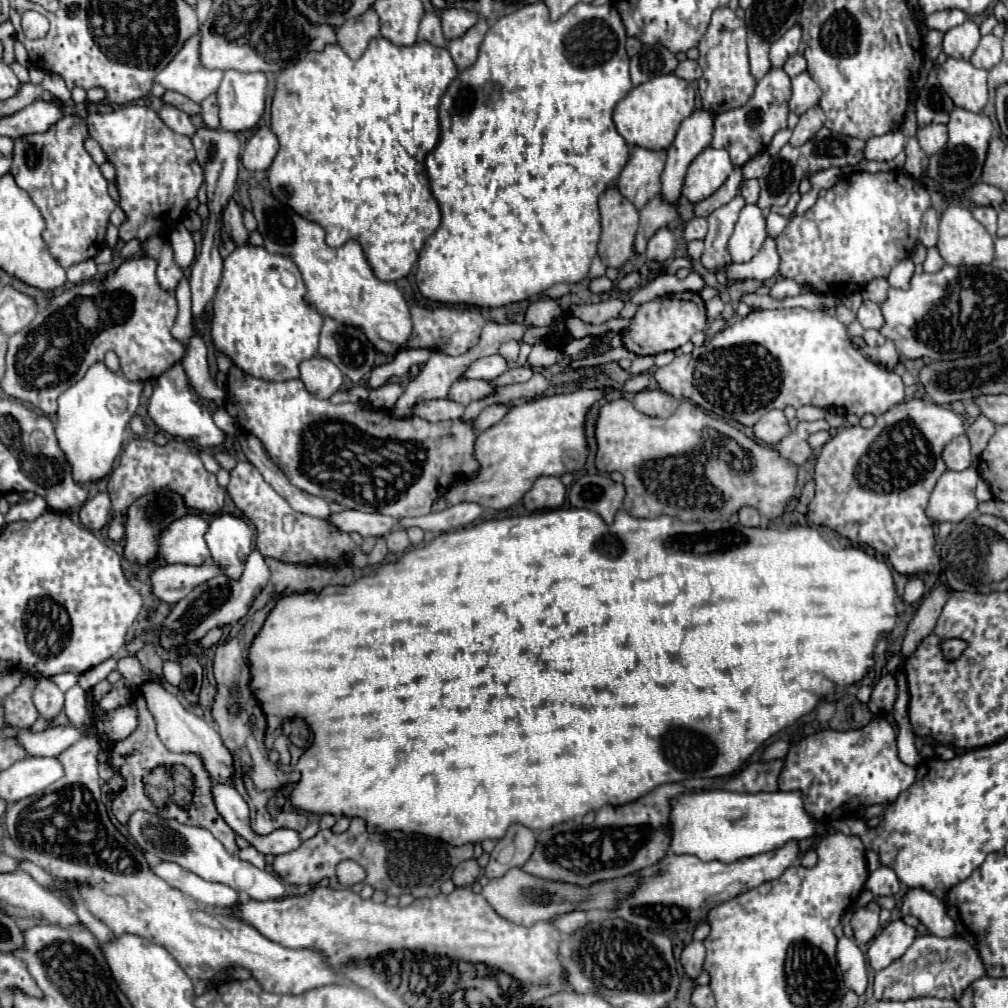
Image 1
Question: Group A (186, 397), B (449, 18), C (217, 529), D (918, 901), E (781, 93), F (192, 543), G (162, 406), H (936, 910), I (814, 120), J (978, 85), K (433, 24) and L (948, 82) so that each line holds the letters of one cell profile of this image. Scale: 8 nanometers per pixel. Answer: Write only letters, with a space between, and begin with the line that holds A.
A G
B
C
D H
E
F
I
J L
K

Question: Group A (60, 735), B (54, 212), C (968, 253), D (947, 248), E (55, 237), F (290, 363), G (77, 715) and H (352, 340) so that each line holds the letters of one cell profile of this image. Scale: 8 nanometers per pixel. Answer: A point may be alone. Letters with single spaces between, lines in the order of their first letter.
A
B E
C D
F
G
H

